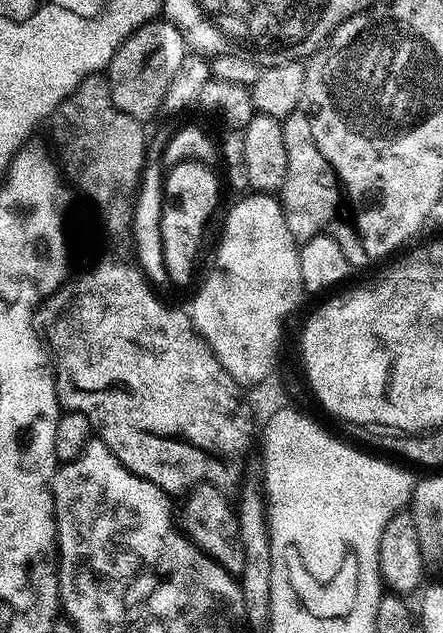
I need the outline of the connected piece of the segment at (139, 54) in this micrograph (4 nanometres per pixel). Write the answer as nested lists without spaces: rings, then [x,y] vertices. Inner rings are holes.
[[[167,19],[150,20],[137,32],[131,32],[122,42],[122,46],[118,46],[106,69],[110,98],[114,106],[141,122],[147,121],[147,116],[159,113],[170,82],[185,55],[184,39]]]

